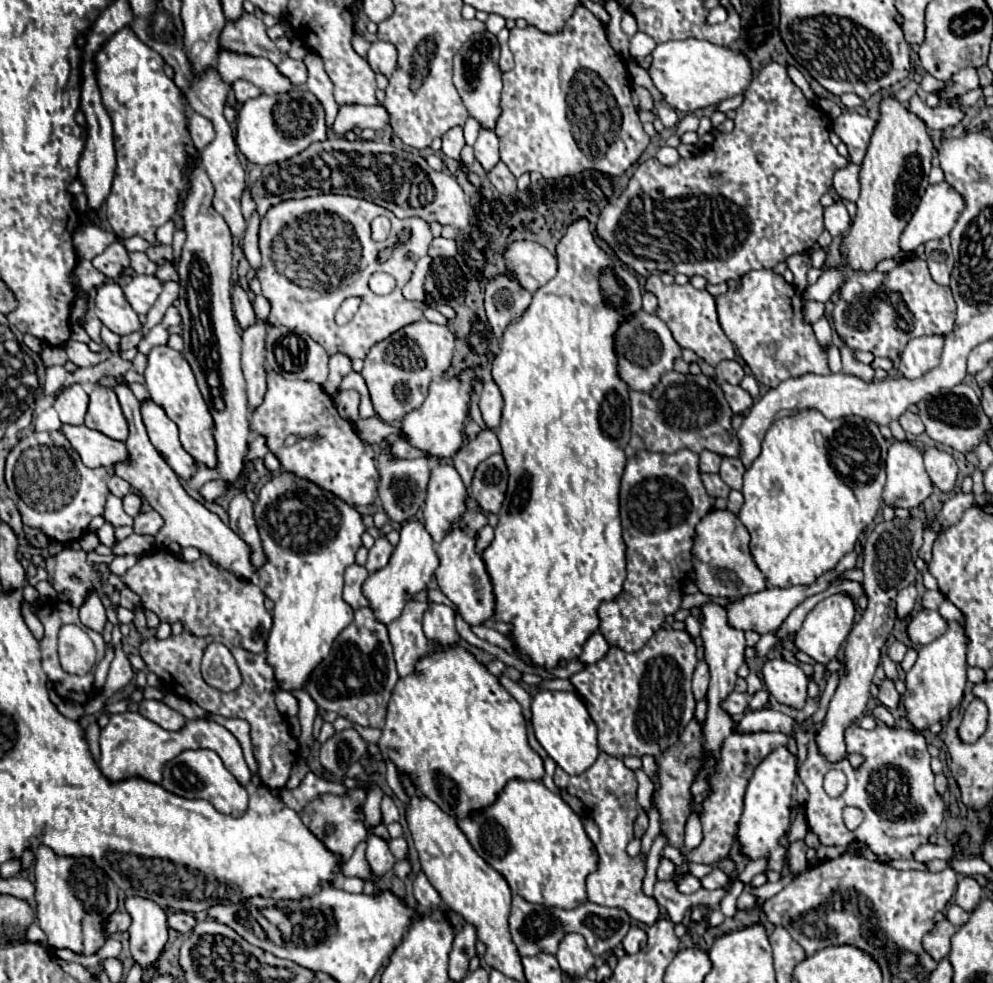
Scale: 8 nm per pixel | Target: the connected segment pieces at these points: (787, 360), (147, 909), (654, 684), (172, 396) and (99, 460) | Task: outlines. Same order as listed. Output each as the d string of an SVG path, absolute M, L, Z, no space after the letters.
M750 270L738 282L728 282L728 292L716 296L716 306L724 334L760 384L776 388L790 376L830 372L828 350L820 346L812 326L802 316L802 294L774 270Z
M126 896L124 908L130 914L130 952L142 966L158 960L164 944L168 942L166 912L152 900L142 896Z
M660 628L638 652L624 652L616 646L610 646L604 658L596 664L586 666L584 670L570 676L576 692L586 700L590 718L598 728L598 748L610 756L656 756L666 746L672 746L682 734L684 726L694 718L696 698L692 694L692 674L696 666L696 644L688 632Z
M154 346L148 352L148 366L144 370L146 388L150 392L150 398L164 408L168 418L178 426L180 430L180 442L188 454L194 456L196 462L202 462L206 466L214 466L214 438L212 438L212 418L208 412L208 406L196 386L194 372L186 358L172 350L170 346Z
M64 424L62 432L72 442L74 450L80 454L82 462L88 468L108 468L114 464L128 464L130 452L124 442L112 440L96 430L90 430L86 426L70 426Z

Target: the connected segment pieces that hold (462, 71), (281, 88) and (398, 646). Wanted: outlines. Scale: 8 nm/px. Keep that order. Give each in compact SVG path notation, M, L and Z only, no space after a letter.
M474 34L470 36L462 50L454 56L454 86L468 108L470 116L474 116L482 126L488 130L494 130L494 122L500 114L500 90L502 90L502 72L498 70L498 58L500 58L500 44L494 34Z
M220 48L214 68L228 86L232 86L236 80L248 80L258 88L262 88L264 94L280 94L292 88L292 84L266 58L238 54L238 52Z
M410 600L406 602L402 616L388 624L388 634L394 646L394 658L400 678L414 672L414 662L430 650L430 642L422 632L422 614L426 612L428 604Z

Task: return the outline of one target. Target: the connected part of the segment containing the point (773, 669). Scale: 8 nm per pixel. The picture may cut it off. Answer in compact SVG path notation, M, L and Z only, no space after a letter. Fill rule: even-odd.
M772 658L762 666L762 678L766 690L780 702L792 708L802 708L806 702L808 678L800 666L784 660Z

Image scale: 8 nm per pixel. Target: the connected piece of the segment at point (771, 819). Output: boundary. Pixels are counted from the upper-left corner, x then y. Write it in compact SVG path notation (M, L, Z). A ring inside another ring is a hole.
M778 746L756 766L754 776L750 778L746 788L738 840L742 844L742 852L750 860L770 856L768 870L780 870L786 858L786 850L782 848L780 838L790 828L790 796L794 790L794 778L796 778L796 756L786 746Z

